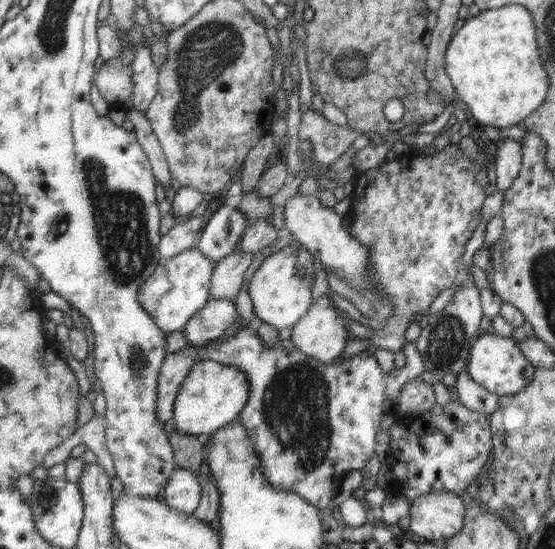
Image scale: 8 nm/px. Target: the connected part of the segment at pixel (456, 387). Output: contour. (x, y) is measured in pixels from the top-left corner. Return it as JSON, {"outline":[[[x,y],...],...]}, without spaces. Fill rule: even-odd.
{"outline":[[[466,368],[460,370],[456,382],[451,388],[457,400],[464,407],[480,411],[481,413],[488,413],[489,415],[499,409],[500,396],[493,392],[488,392],[482,385],[478,384],[468,375]]]}

